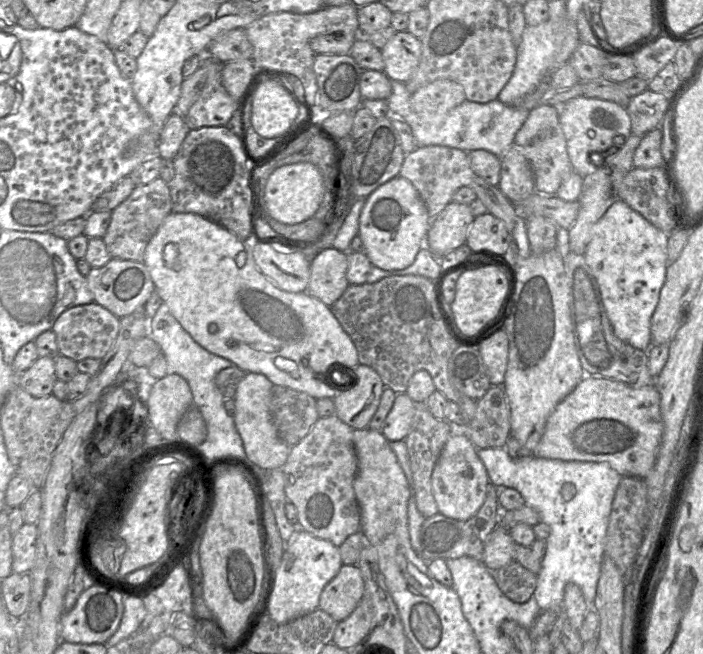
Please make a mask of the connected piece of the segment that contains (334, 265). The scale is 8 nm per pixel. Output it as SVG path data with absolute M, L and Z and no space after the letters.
M331 247L310 259L310 278L306 292L332 306L349 286L347 253Z

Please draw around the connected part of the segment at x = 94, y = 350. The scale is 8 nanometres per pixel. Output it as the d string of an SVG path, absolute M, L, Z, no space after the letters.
M95 302L67 309L58 317L52 327L57 339L59 354L75 362L87 358L101 360L110 350L118 335L119 322L118 317Z

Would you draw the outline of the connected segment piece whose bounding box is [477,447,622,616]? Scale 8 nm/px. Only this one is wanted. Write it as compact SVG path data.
M504 447L478 449L477 455L483 462L490 484L496 488L513 488L525 500L526 506L535 509L550 528L546 539L546 552L533 594L541 611L554 609L557 616L563 610L564 588L567 583L576 584L582 591L588 610L593 608L602 560L605 554L605 538L612 503L622 476L607 463L590 461L563 461L533 455L522 455L513 459Z

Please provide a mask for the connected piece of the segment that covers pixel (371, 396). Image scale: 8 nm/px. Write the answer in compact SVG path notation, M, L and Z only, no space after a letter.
M363 364L342 373L348 378L340 383L341 391L333 398L335 415L353 430L369 427L385 388L377 372Z

